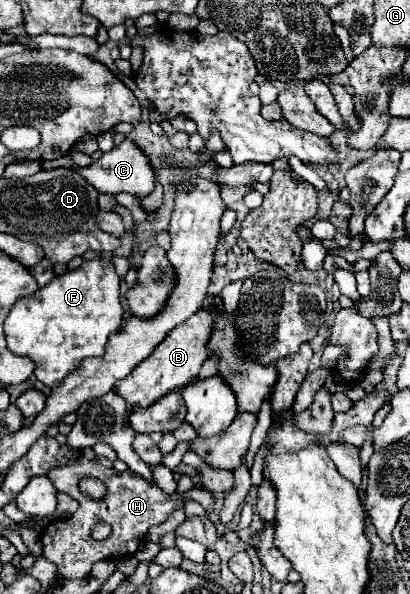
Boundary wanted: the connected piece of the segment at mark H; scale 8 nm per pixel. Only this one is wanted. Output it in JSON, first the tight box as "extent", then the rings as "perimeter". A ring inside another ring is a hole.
{"extent":[41,460,215,578],"perimeter":[[[81,460],[79,464],[69,464],[67,468],[55,468],[55,472],[49,472],[47,476],[57,490],[67,492],[69,496],[73,496],[79,502],[79,508],[73,516],[49,522],[41,534],[43,556],[57,564],[59,578],[87,578],[91,572],[91,566],[97,560],[103,560],[103,558],[113,560],[113,558],[121,558],[125,554],[127,556],[135,554],[139,544],[145,540],[147,530],[155,524],[165,522],[165,518],[171,514],[171,510],[175,510],[179,506],[179,502],[185,504],[187,500],[197,500],[199,504],[203,504],[203,508],[209,508],[215,502],[213,494],[201,486],[191,488],[185,496],[181,496],[177,492],[173,496],[169,496],[169,494],[163,494],[163,490],[159,486],[151,486],[145,478],[135,476],[135,472],[131,472],[131,470],[119,474],[113,468],[105,468],[103,464],[99,464],[95,460]],[[83,476],[99,478],[107,486],[107,498],[103,502],[93,502],[79,492],[79,478],[83,478]],[[99,522],[107,522],[113,526],[113,534],[103,542],[97,542],[91,538],[91,528]]]}

